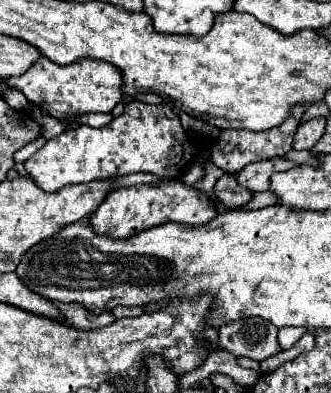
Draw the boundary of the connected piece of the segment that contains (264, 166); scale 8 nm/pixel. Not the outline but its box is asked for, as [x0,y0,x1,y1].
[236,158,298,192]

